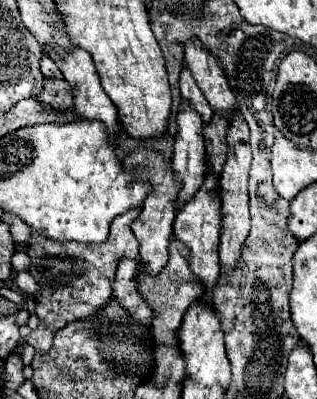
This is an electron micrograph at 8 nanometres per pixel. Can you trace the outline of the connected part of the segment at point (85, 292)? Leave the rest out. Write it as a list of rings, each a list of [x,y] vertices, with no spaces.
[[[138,206],[130,208],[130,212],[124,212],[122,216],[116,216],[104,244],[62,244],[58,240],[46,240],[44,236],[32,236],[28,240],[28,256],[32,258],[28,272],[40,284],[40,292],[36,294],[36,316],[40,318],[40,326],[30,332],[26,344],[34,346],[38,352],[46,352],[60,328],[72,320],[94,314],[102,304],[110,300],[110,288],[114,284],[114,272],[120,258],[138,258],[138,240],[134,238],[130,224],[140,216],[140,212],[142,210]]]

